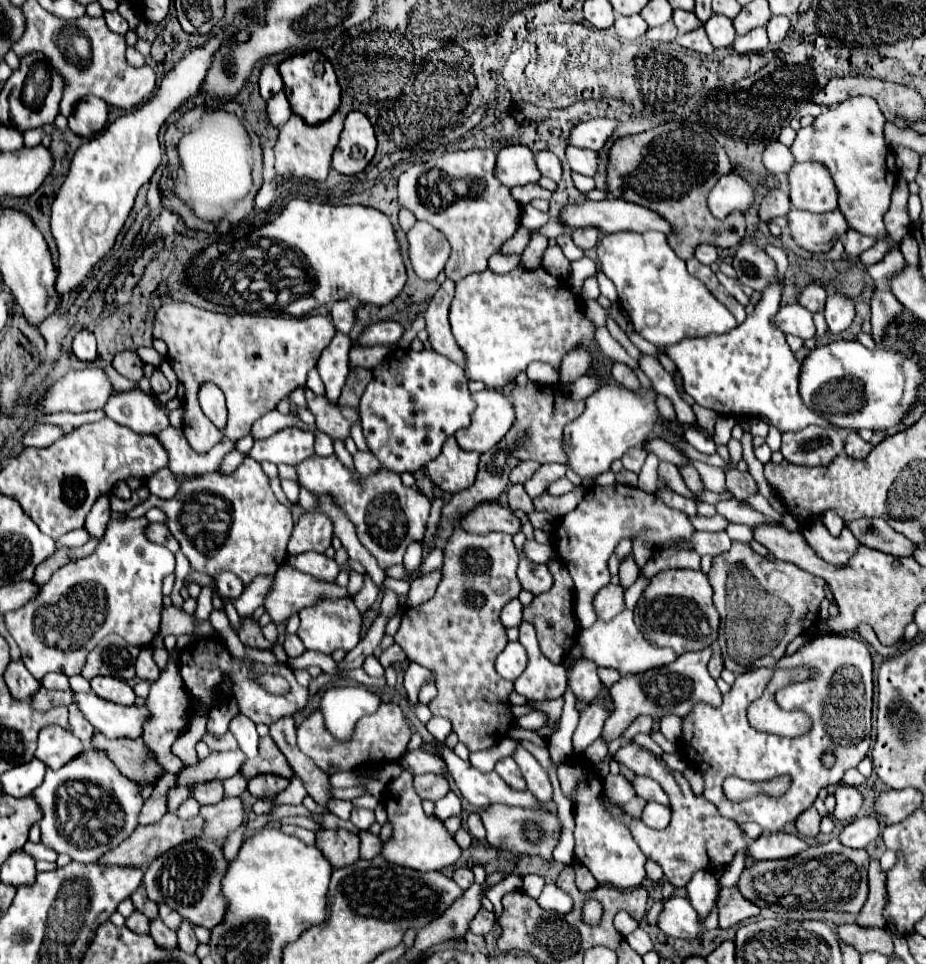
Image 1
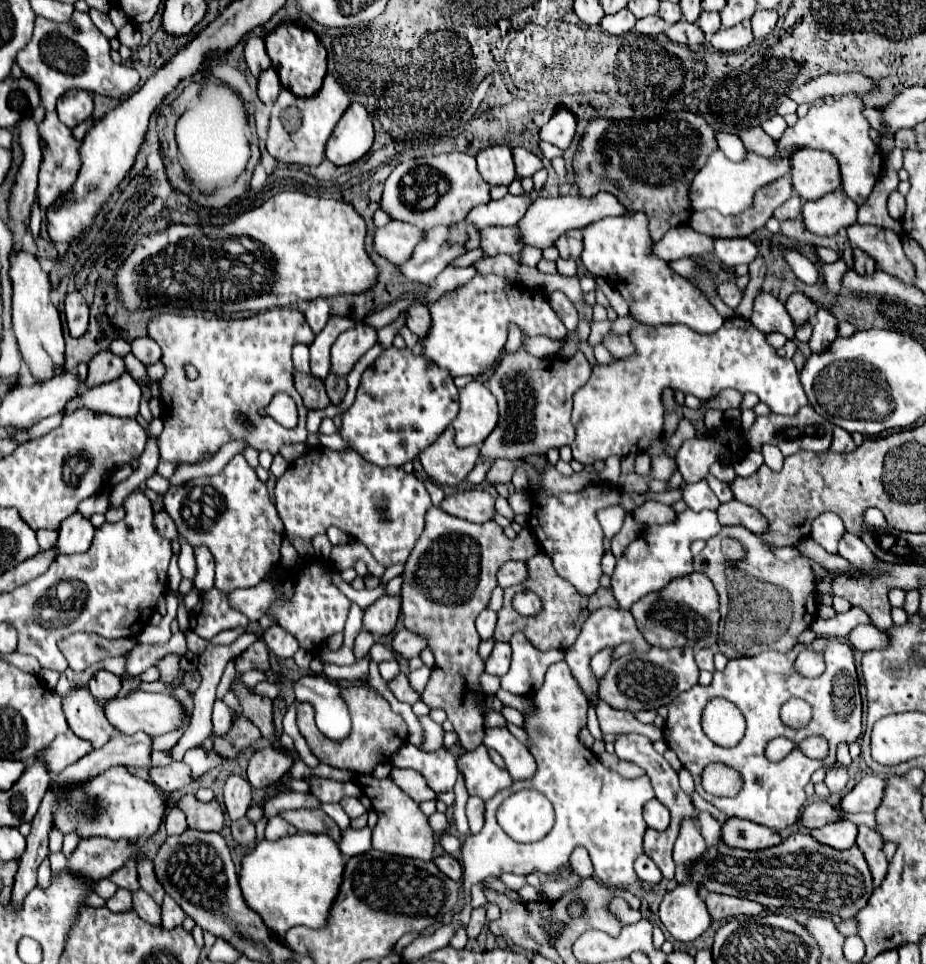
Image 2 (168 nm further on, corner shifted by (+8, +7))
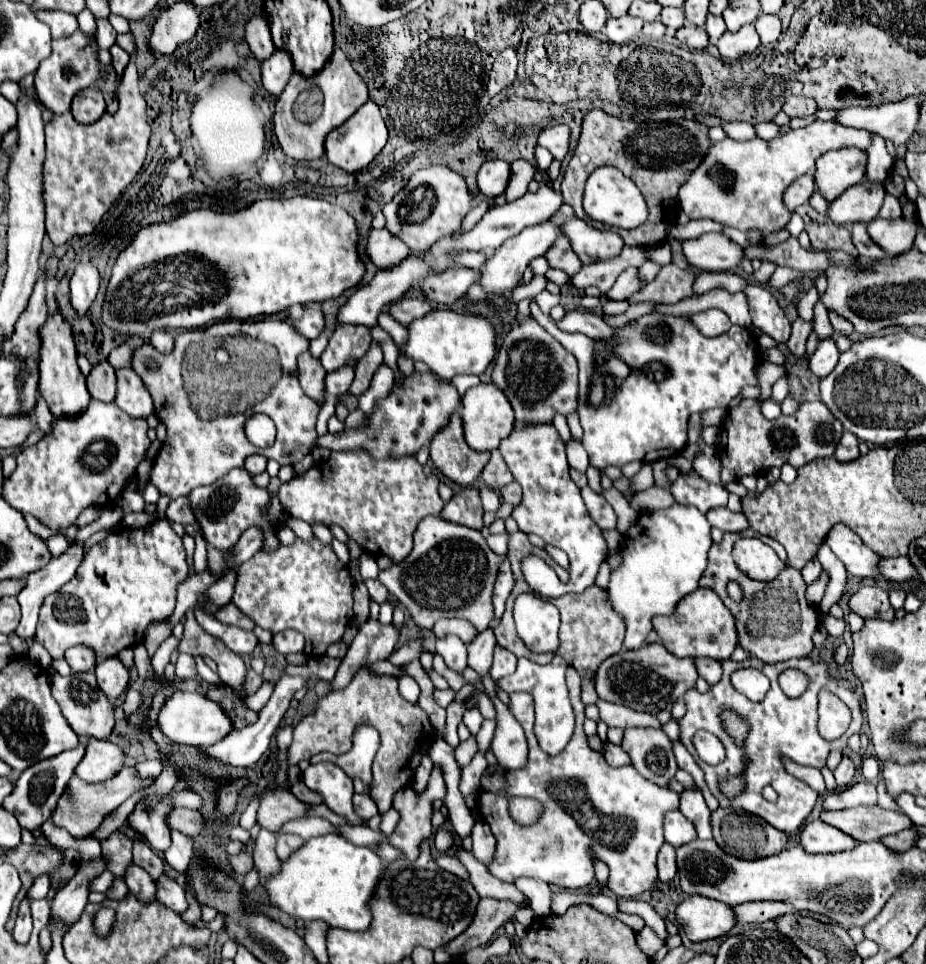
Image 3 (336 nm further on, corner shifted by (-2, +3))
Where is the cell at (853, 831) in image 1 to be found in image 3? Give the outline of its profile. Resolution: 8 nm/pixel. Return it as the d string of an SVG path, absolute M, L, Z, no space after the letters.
M815 820L815 822L809 822L803 826L801 844L803 844L803 848L807 848L807 852L819 854L819 852L853 850L853 848L857 848L859 842L837 828L825 824L821 820Z

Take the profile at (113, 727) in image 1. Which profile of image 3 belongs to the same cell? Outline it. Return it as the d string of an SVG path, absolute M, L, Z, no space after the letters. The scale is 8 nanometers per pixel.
M175 692L173 696L169 696L159 708L157 726L171 742L187 744L187 746L201 746L201 748L215 744L217 740L225 738L233 730L231 720L225 716L219 704L215 704L207 696L201 696L199 692Z

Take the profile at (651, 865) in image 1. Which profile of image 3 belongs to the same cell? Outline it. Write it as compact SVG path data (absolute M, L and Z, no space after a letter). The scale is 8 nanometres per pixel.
M663 844L657 856L656 867L658 880L661 882L671 881L678 874L676 863L676 850L671 844Z

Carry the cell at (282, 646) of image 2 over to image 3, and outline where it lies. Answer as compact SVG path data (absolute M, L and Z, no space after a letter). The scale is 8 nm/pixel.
M285 630L285 632L279 632L279 634L273 634L273 648L283 654L283 656L289 656L289 654L299 654L303 652L303 646L305 646L305 640L299 632L293 632L293 630Z

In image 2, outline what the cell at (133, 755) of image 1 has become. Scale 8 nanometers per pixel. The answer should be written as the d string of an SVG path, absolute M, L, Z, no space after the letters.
M73 682L73 688L61 700L67 724L79 738L89 740L95 750L111 740L113 728L103 716L101 704L91 696L87 686L77 686Z

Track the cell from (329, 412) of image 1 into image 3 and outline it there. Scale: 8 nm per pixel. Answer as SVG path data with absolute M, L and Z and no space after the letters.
M303 352L299 356L299 382L303 392L315 400L317 404L325 402L325 370L321 368L321 362L313 358L309 352Z

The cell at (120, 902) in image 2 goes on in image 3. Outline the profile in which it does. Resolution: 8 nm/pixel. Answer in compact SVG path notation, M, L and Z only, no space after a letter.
M115 878L111 890L107 892L107 898L109 898L109 900L125 900L127 894L129 894L129 888L127 888L125 880L117 880L117 878Z

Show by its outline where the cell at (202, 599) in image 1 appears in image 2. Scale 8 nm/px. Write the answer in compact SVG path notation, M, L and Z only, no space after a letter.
M184 539L180 541L180 553L178 566L183 577L194 580L196 574L196 562L192 546Z

